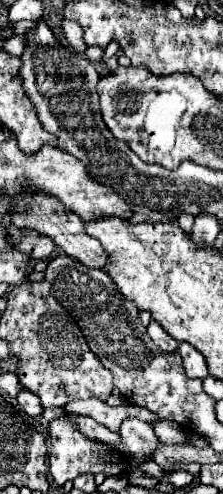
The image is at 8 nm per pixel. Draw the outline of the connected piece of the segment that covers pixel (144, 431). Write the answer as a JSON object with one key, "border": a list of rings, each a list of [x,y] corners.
{"border":[[[124,419],[118,433],[122,437],[122,443],[126,445],[126,451],[138,465],[152,461],[150,453],[154,453],[160,445],[152,425],[140,419]]]}

